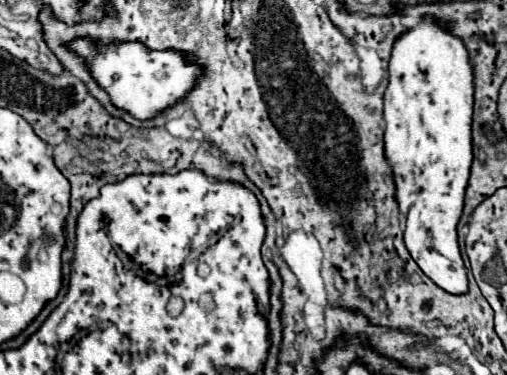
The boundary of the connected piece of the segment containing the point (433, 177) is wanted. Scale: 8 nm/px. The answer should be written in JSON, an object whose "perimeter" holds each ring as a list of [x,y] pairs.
{"perimeter":[[[423,17],[409,33],[401,35],[389,61],[389,85],[385,91],[385,159],[393,169],[395,199],[405,211],[407,223],[403,241],[419,269],[443,291],[461,295],[467,291],[467,271],[457,243],[457,221],[463,213],[463,197],[469,181],[471,153],[471,115],[473,115],[473,71],[469,53],[459,37],[453,37],[441,23]]]}

